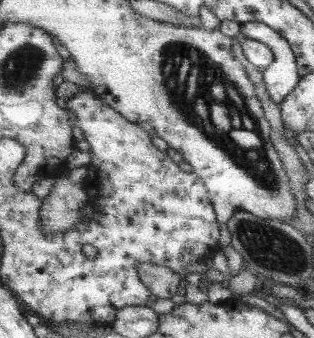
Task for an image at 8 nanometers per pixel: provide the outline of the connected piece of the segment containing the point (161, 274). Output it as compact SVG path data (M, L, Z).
M151 263L139 264L138 271L143 284L147 285L152 294L158 298L173 298L179 294L184 274Z

